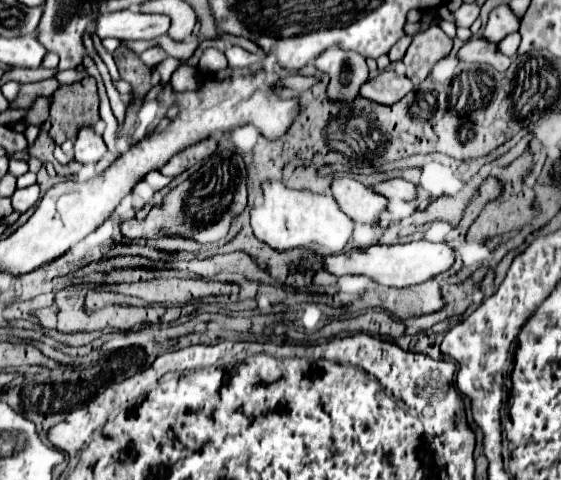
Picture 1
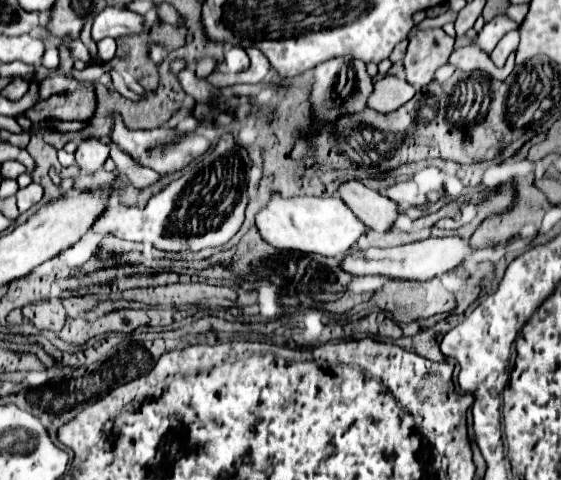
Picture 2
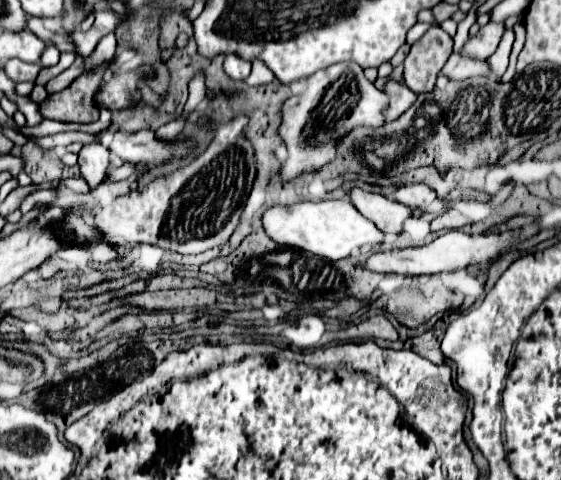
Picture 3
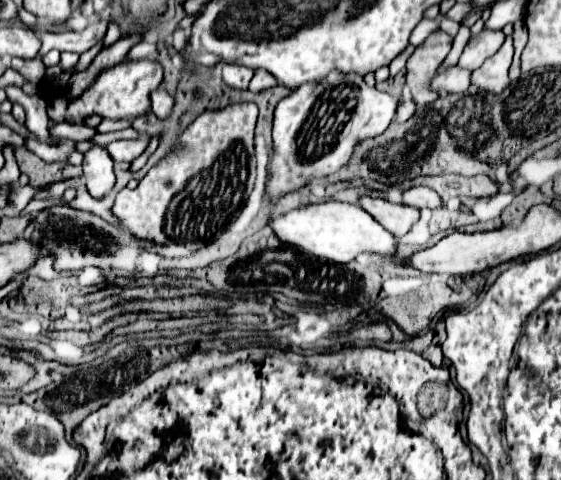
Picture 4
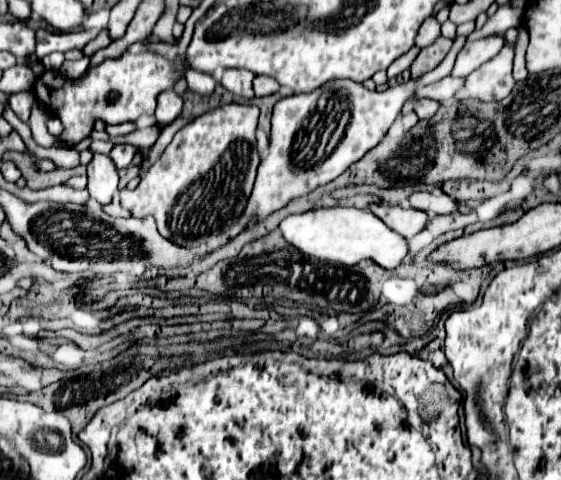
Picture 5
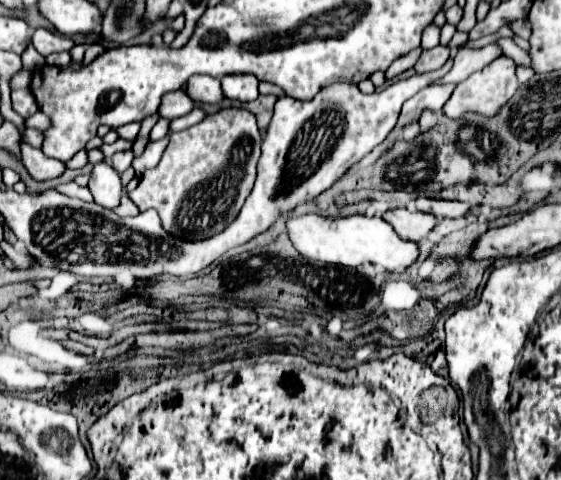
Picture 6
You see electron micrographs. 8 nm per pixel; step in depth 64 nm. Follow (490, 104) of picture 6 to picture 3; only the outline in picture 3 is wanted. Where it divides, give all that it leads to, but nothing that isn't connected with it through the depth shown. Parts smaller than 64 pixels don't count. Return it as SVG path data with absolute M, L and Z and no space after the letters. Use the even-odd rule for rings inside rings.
M506 30L502 36L502 42L498 46L498 50L488 58L490 66L492 66L492 72L494 72L494 78L498 80L509 64L510 50L514 44L514 32L513 30Z

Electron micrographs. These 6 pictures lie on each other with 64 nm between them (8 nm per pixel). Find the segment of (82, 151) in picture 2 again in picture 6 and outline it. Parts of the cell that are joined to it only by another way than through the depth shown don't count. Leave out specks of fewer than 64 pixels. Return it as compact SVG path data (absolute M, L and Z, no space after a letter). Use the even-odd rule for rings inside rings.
M102 160L94 164L90 172L90 184L88 190L94 196L94 202L104 208L116 208L118 200L122 196L122 184L118 172L108 164L108 160Z

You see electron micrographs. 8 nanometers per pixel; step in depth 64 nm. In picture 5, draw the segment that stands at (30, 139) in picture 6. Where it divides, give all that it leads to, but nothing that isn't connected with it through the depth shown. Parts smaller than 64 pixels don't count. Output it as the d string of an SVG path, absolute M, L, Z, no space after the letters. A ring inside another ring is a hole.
M34 100L32 112L30 112L30 120L28 120L28 126L30 126L30 130L32 130L34 140L36 140L40 146L46 146L46 148L54 148L54 146L56 146L56 148L64 148L64 146L68 146L68 144L58 142L58 138L48 132L48 128L46 128L48 118L50 118L48 108L46 108L42 102Z

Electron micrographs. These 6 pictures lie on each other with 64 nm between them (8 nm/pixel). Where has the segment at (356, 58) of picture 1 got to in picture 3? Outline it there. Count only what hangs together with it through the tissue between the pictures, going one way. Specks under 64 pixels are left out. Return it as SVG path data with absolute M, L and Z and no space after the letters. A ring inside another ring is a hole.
M338 62L308 78L304 94L292 96L282 108L280 136L286 144L288 156L282 162L282 176L286 180L302 172L318 170L336 158L336 140L354 126L380 126L384 124L382 108L388 104L384 92L366 80L364 70L356 62ZM338 72L338 74L336 74ZM348 106L354 106L348 110Z

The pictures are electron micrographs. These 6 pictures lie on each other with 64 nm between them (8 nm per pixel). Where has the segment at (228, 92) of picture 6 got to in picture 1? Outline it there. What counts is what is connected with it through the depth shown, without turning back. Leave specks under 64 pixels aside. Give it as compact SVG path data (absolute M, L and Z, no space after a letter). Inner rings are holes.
M230 46L224 54L228 58L228 66L230 68L246 68L246 66L250 66L254 62L262 62L266 58L264 52L256 52L254 54L254 52L248 52L248 50L240 48L240 46Z

